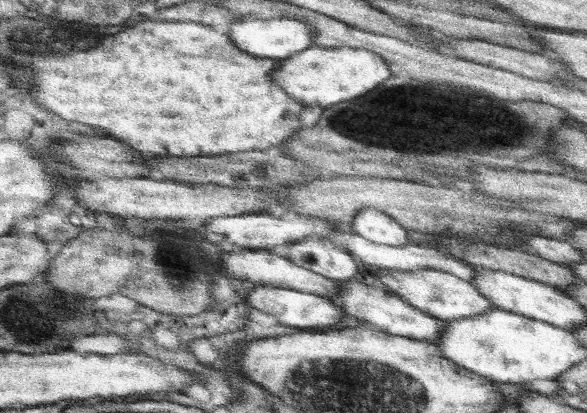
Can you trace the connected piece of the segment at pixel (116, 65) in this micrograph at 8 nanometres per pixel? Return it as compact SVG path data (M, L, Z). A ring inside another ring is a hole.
M148 20L148 22L142 21L136 24L134 28L127 28L126 32L122 32L114 38L106 38L106 42L108 42L108 50L82 52L82 54L74 54L72 58L54 56L54 58L46 58L44 62L38 62L34 66L28 66L28 72L32 72L32 74L36 72L34 82L38 78L38 84L32 84L31 88L36 88L36 96L40 98L42 106L48 106L48 109L56 110L56 113L64 118L84 122L84 124L92 124L92 126L102 126L102 128L110 130L112 136L124 140L125 144L128 142L128 145L138 148L138 151L144 153L147 159L152 159L154 156L216 156L254 149L264 150L270 147L280 147L282 142L286 142L294 136L296 130L304 127L298 114L308 104L292 99L284 89L280 89L280 85L276 85L272 81L272 72L276 70L276 66L280 66L280 59L258 57L243 52L240 48L236 48L236 43L228 37L226 32L222 32L220 29L199 22Z

